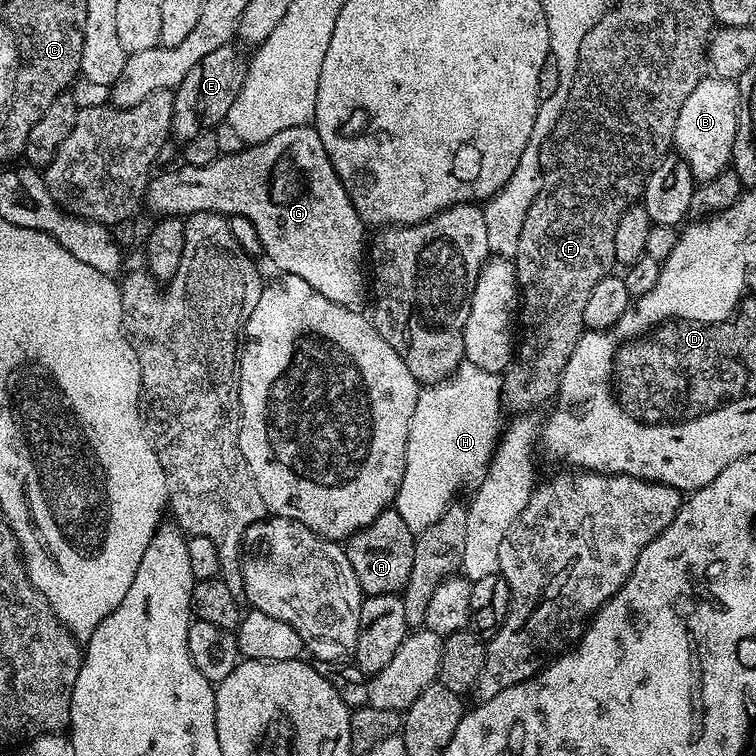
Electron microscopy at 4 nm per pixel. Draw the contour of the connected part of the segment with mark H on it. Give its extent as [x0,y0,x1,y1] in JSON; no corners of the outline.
[394,361,502,534]

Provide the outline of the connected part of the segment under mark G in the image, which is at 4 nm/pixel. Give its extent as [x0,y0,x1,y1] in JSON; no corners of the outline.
[146,124,366,306]

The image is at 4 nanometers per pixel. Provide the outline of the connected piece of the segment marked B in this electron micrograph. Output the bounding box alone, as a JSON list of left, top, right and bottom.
[672,74,739,181]

